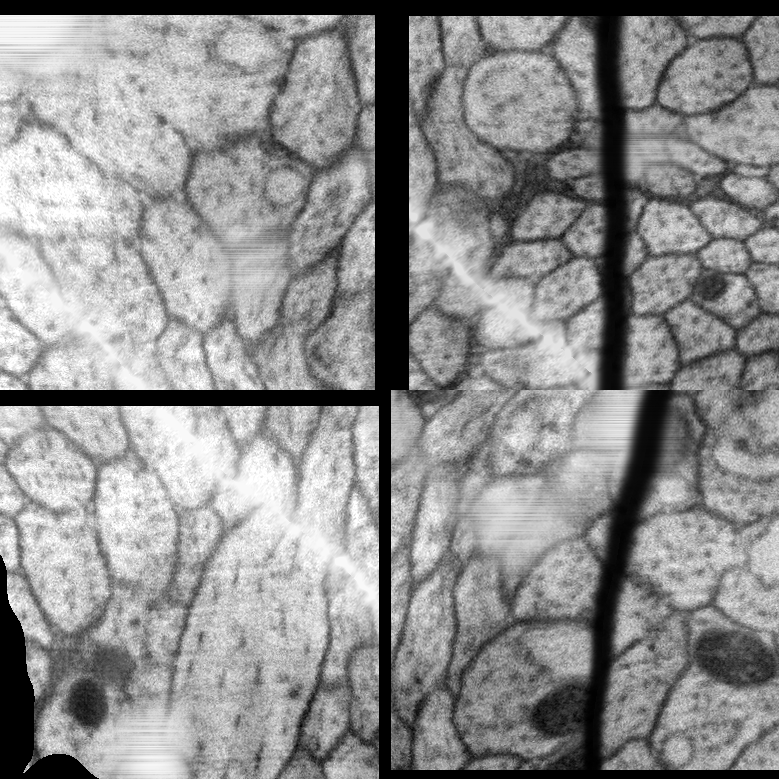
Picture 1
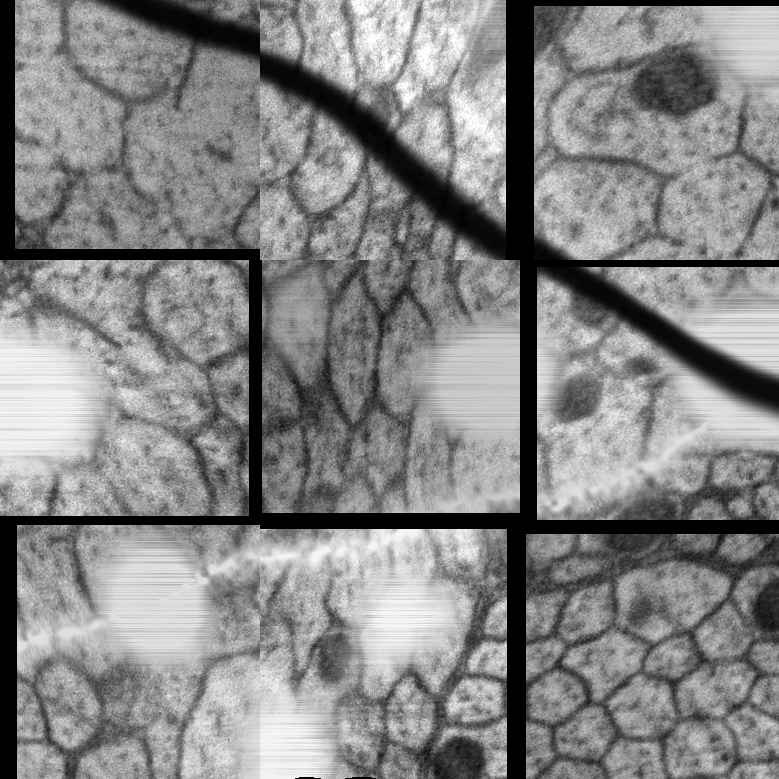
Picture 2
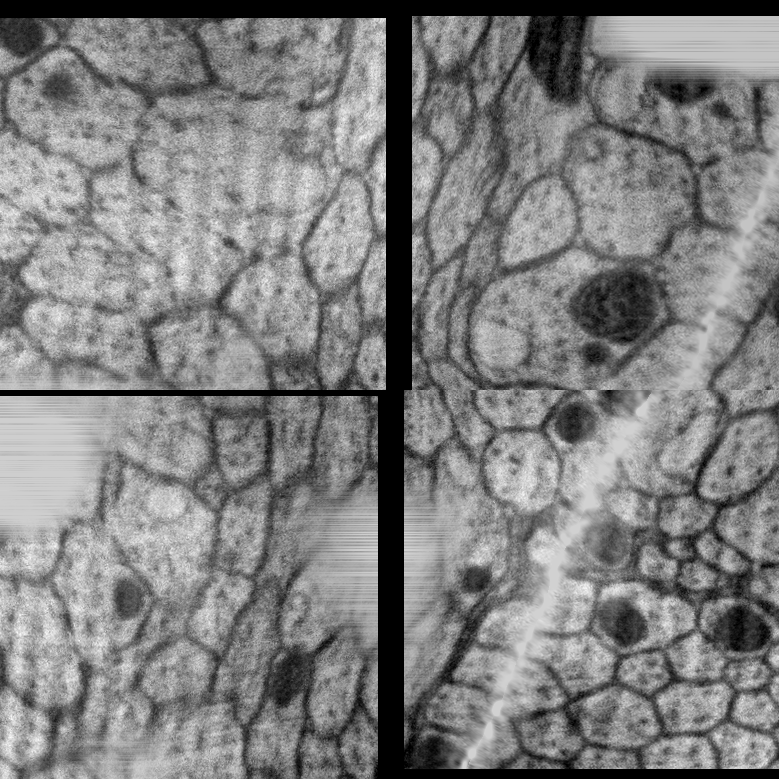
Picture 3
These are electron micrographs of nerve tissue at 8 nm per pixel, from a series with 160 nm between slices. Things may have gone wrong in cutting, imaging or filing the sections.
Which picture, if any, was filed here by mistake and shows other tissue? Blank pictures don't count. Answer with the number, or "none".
none

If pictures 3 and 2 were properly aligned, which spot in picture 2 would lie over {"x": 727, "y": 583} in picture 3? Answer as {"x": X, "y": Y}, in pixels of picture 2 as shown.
{"x": 765, "y": 550}

